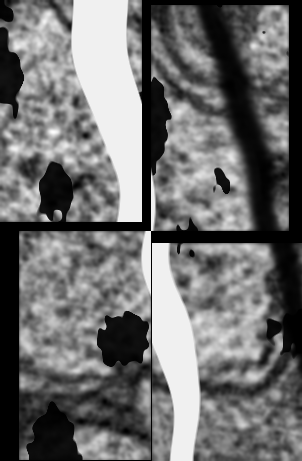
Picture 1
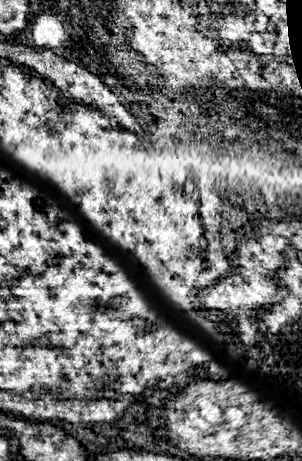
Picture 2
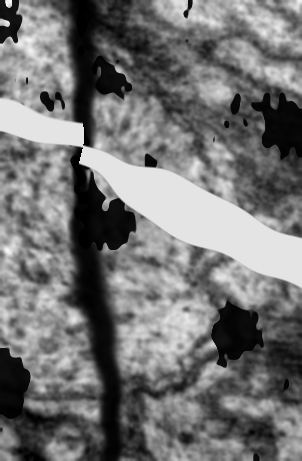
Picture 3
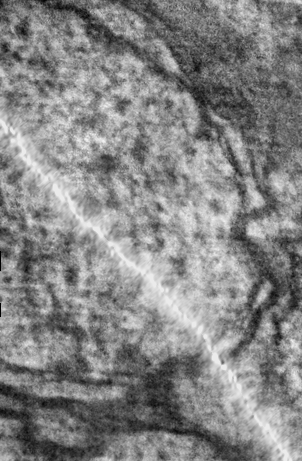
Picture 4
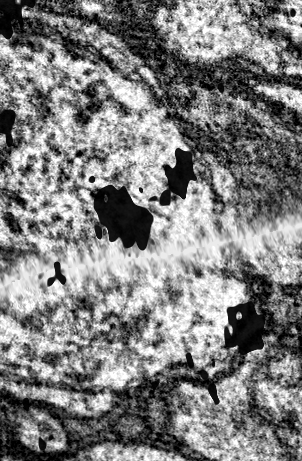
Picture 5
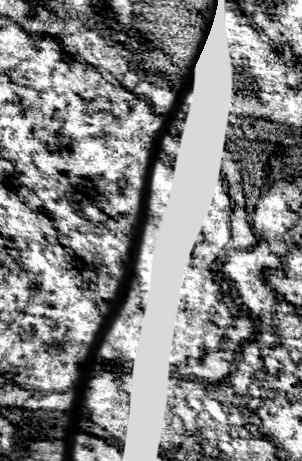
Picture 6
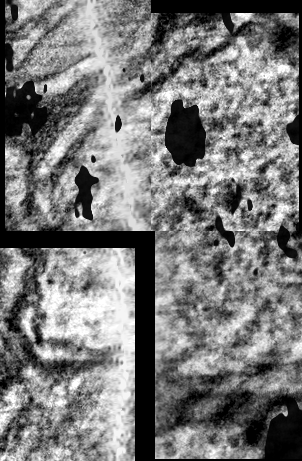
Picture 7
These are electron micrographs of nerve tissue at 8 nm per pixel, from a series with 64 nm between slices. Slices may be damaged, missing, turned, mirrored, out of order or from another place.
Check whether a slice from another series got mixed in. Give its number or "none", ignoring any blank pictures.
none

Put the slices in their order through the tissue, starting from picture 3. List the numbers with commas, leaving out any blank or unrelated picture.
3, 5, 2, 4, 6, 1, 7

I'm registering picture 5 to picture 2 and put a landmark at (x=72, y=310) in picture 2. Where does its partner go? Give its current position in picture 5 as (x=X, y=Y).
(x=61, y=296)

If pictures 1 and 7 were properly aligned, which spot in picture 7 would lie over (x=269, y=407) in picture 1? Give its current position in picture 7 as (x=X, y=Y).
(x=30, y=385)

